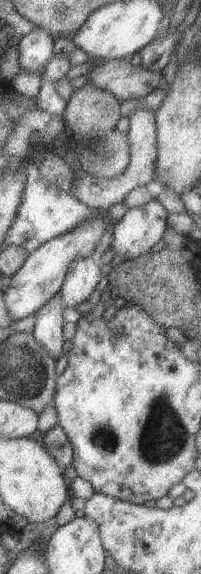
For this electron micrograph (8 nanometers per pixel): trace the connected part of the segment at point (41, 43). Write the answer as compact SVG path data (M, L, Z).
M40 27L22 36L17 44L19 68L41 76L46 63L57 52L52 44L53 38Z

